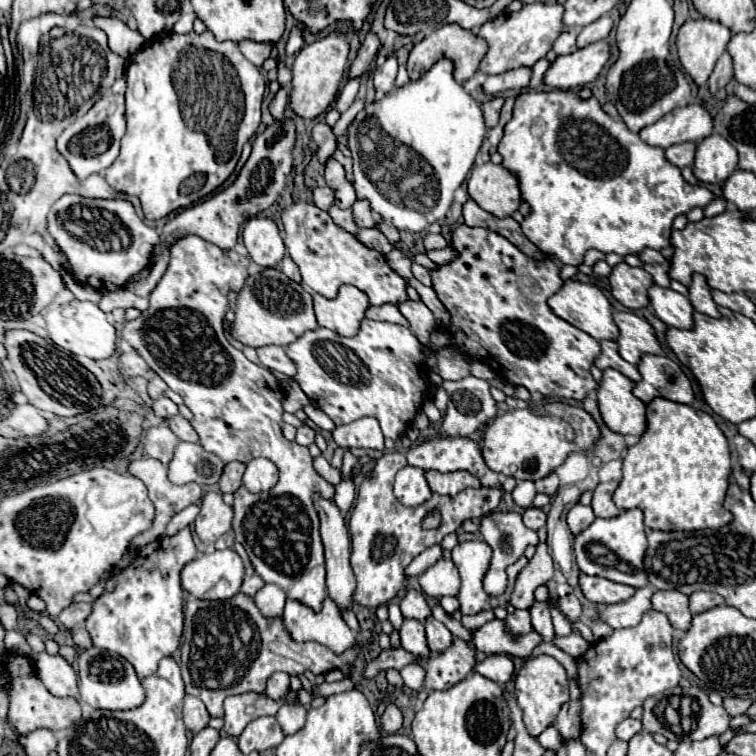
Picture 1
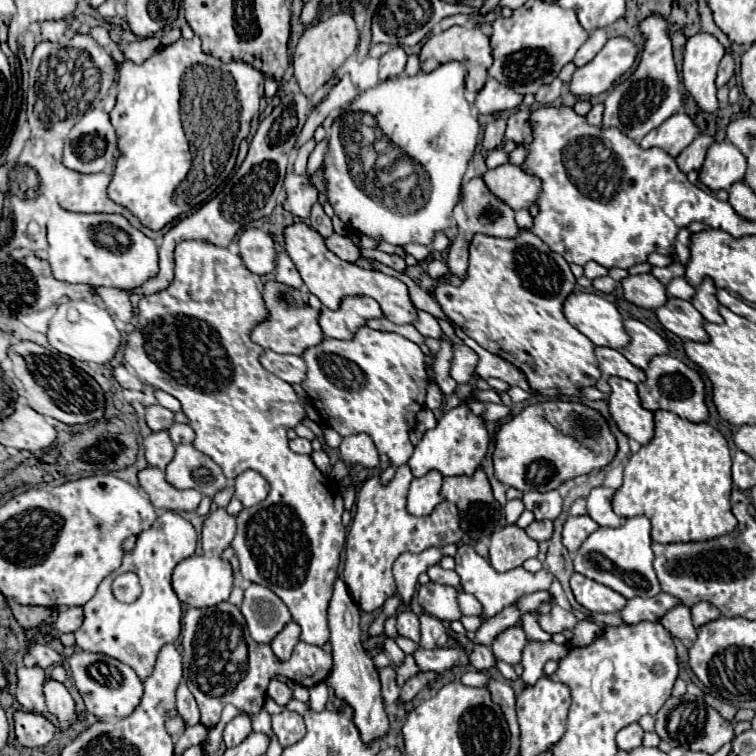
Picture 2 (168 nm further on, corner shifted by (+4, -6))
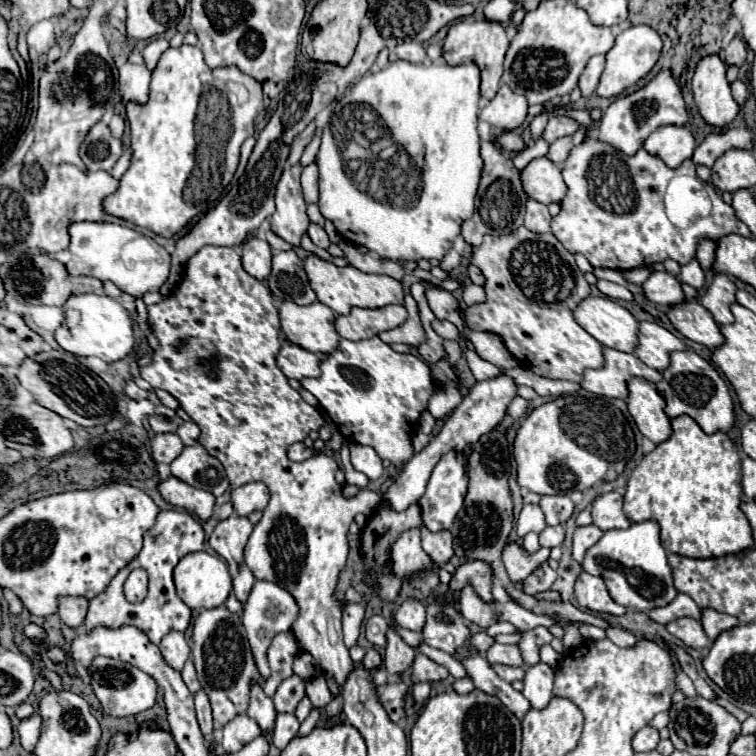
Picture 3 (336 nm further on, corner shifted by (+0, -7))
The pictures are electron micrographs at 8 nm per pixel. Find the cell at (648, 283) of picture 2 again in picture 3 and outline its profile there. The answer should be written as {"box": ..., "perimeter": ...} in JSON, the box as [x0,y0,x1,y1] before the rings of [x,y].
{"box":[642,271,686,305],"perimeter":[[[654,271],[648,277],[648,281],[642,283],[642,287],[646,297],[660,305],[678,305],[686,299],[682,291],[682,283],[668,271],[662,271],[662,273]]]}

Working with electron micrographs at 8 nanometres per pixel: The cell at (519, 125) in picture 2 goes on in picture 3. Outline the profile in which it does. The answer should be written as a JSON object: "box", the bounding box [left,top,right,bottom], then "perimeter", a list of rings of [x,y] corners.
{"box":[544,115,580,143],"perimeter":[[[556,115],[548,121],[546,125],[546,131],[544,131],[544,139],[548,143],[554,143],[556,139],[560,137],[566,137],[566,135],[572,135],[580,129],[580,123],[572,117],[566,117],[566,115]]]}

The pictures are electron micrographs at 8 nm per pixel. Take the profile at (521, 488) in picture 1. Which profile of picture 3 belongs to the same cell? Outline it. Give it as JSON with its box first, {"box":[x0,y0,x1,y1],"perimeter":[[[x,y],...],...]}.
{"box":[516,505,546,537],"perimeter":[[[524,505],[518,521],[516,521],[516,533],[518,537],[524,537],[528,531],[544,531],[546,521],[544,513],[538,505]]]}

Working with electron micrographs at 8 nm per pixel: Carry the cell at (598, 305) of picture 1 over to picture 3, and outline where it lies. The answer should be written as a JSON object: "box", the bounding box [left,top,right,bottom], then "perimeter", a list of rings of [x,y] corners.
{"box":[574,297,638,353],"perimeter":[[[588,297],[574,311],[576,323],[604,347],[634,353],[638,347],[638,321],[608,297]]]}

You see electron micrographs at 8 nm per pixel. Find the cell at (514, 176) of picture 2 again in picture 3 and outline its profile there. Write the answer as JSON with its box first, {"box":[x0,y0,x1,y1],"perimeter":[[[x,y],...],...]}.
{"box":[522,157,568,205],"perimeter":[[[546,157],[530,161],[522,171],[522,185],[526,195],[544,205],[560,203],[560,199],[564,199],[564,195],[568,193],[560,171],[562,169]]]}

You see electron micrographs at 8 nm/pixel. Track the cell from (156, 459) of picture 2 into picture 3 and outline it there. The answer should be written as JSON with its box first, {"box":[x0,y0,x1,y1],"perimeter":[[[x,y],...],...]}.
{"box":[152,433,184,463],"perimeter":[[[164,433],[152,439],[152,457],[156,463],[172,463],[182,449],[184,445],[176,433]]]}

